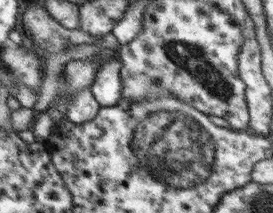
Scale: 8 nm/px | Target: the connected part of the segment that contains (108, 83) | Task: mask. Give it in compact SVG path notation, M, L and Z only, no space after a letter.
M119 55L97 67L90 89L100 107L114 106L122 99L121 66Z

